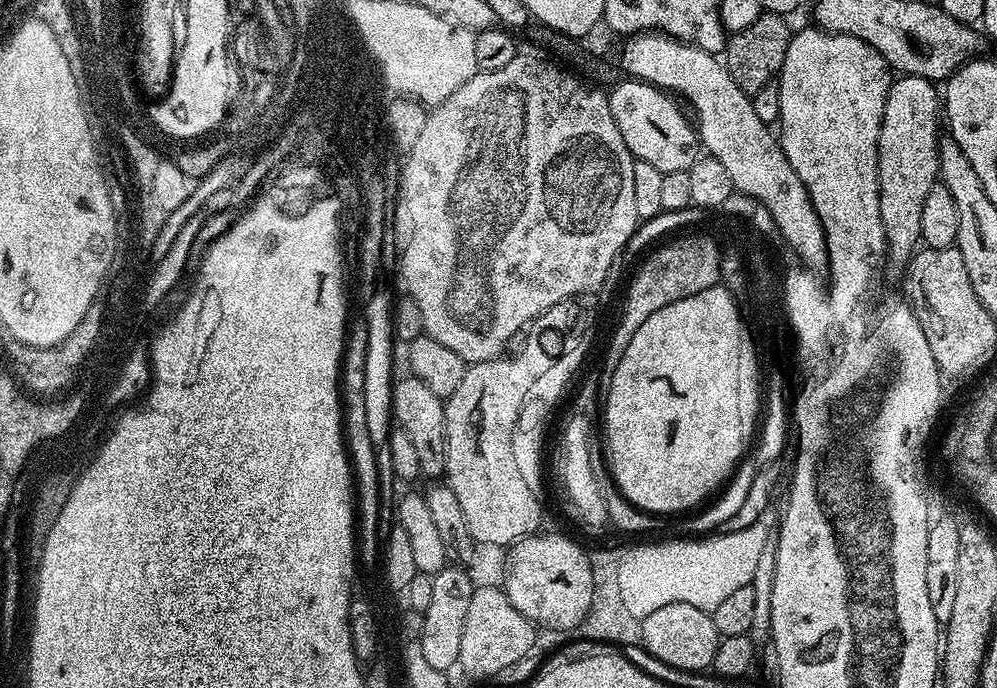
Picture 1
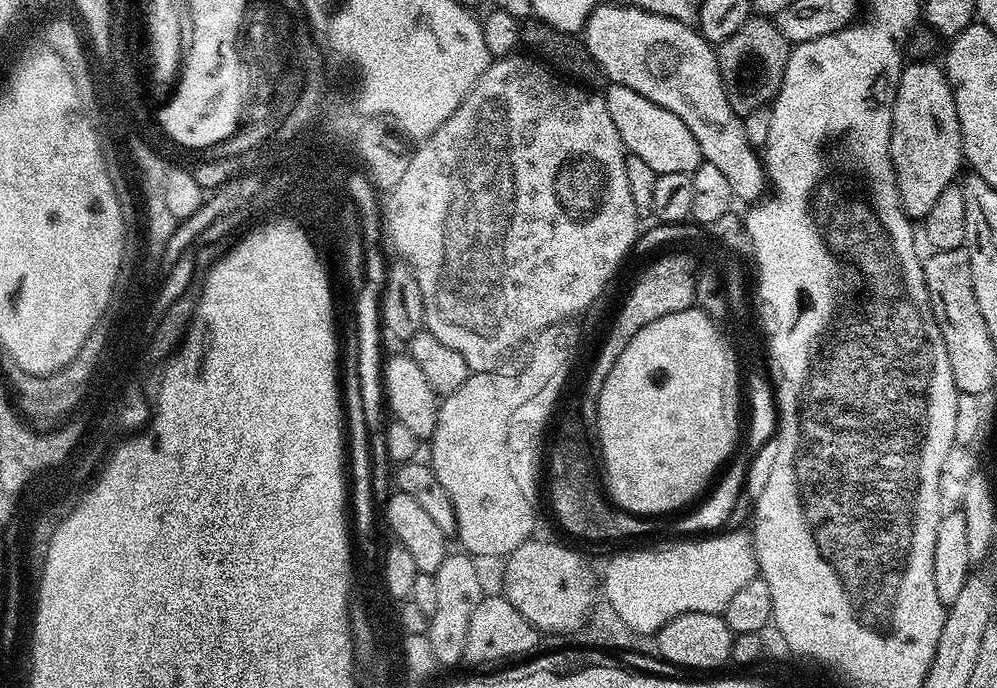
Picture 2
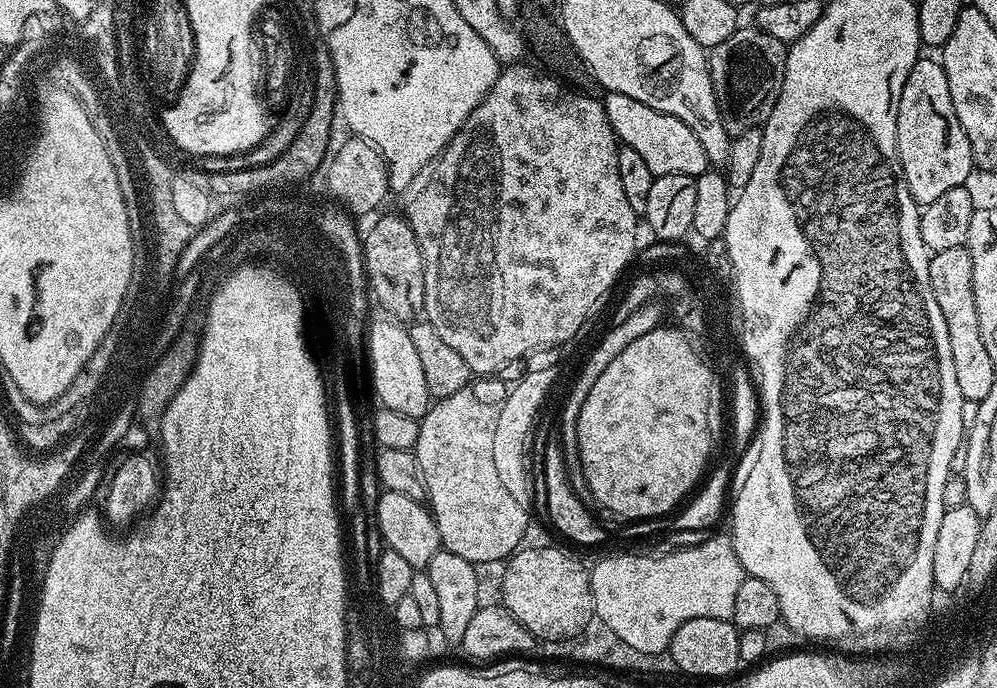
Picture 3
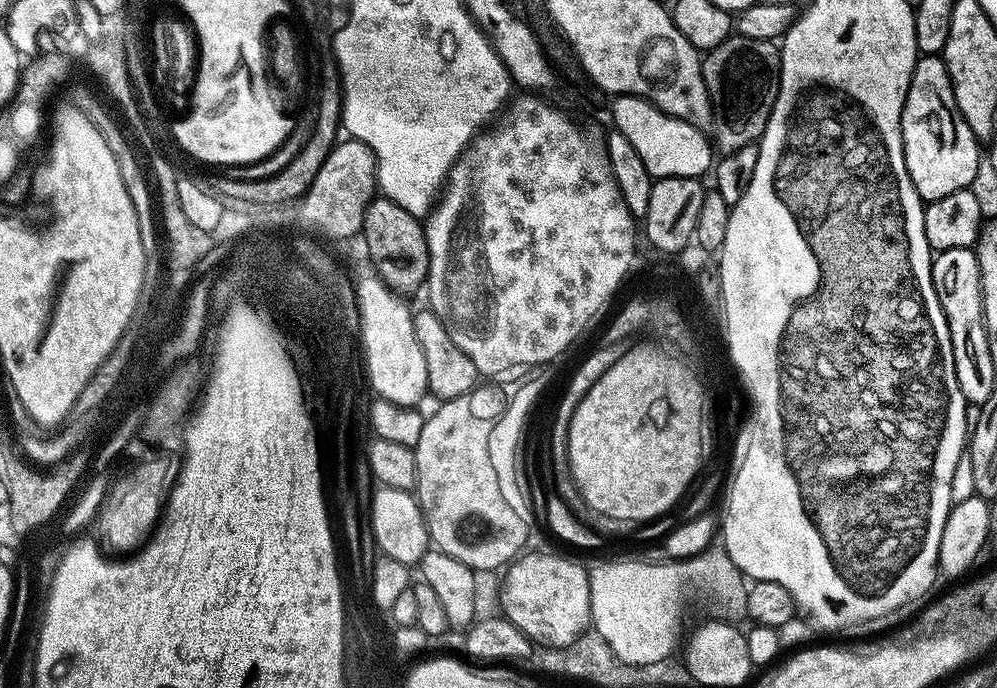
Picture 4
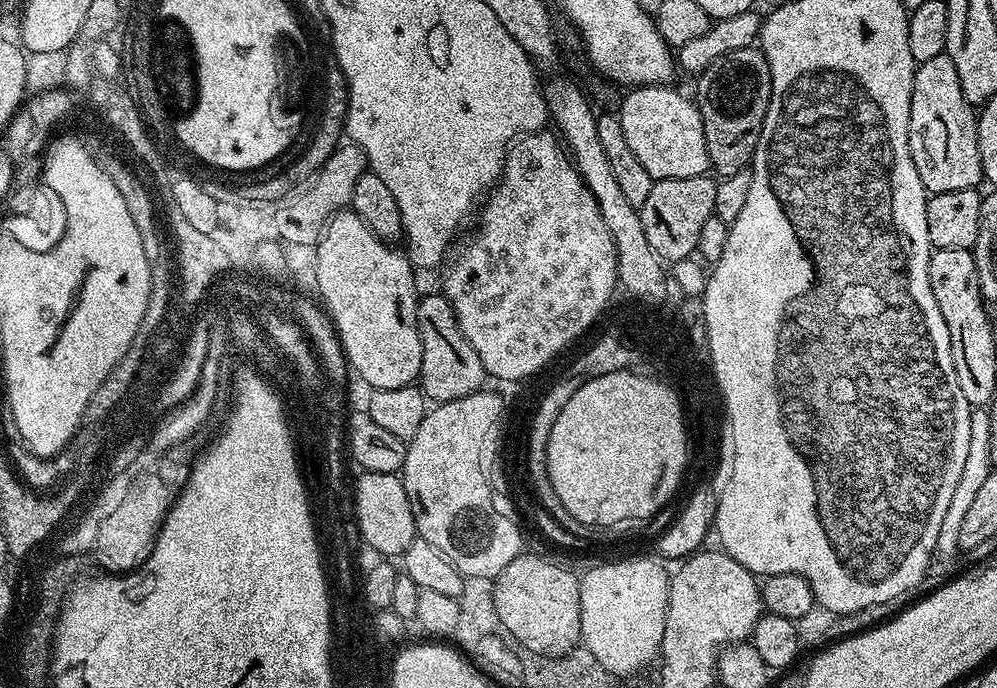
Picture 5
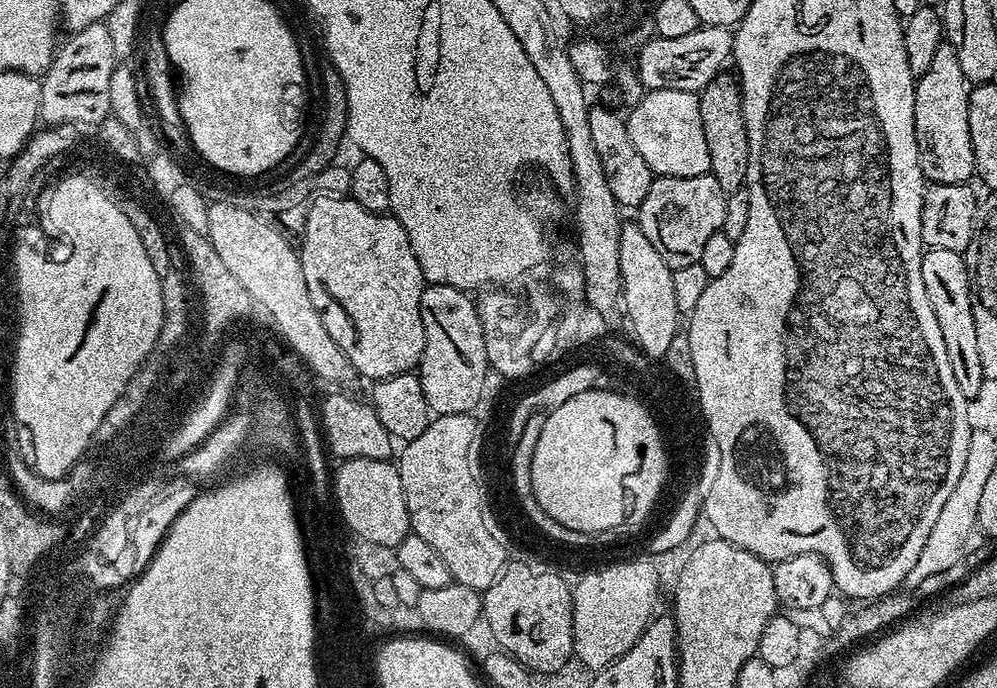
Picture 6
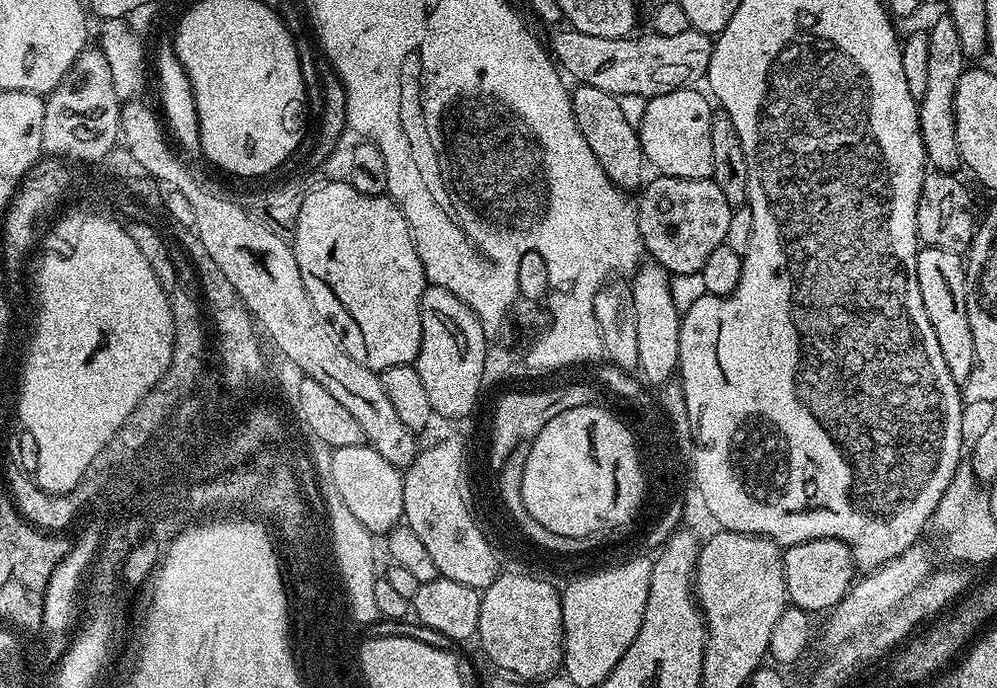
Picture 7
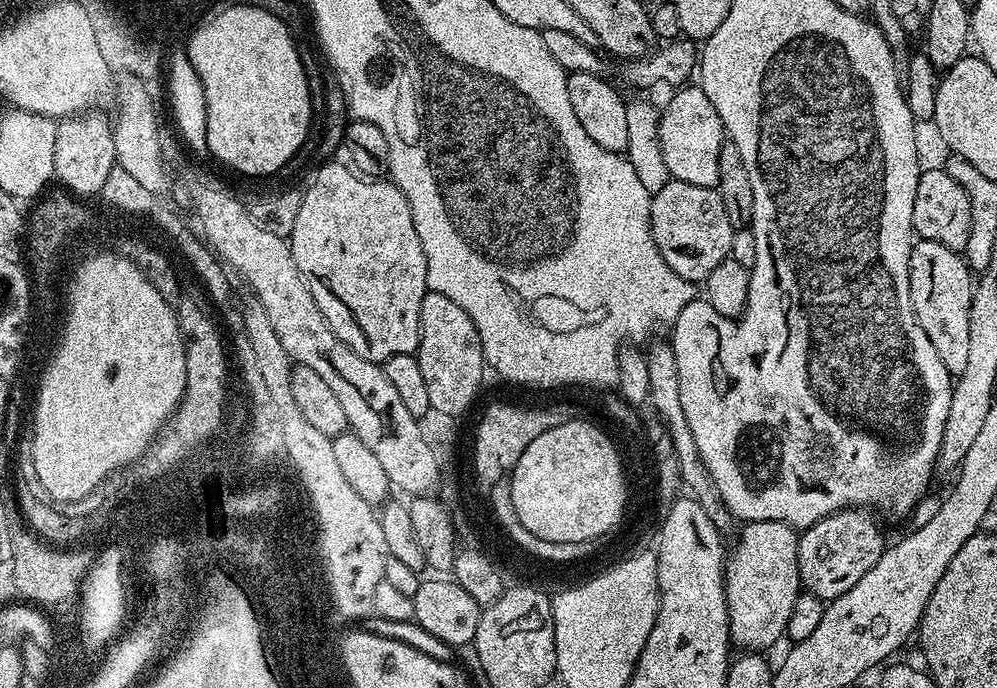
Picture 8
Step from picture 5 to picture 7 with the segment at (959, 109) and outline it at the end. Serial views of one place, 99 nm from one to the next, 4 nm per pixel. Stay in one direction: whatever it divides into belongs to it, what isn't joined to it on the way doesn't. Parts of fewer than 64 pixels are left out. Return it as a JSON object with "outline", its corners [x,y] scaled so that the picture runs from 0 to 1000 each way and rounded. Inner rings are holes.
{"outline":[[[949,20],[936,32],[930,42],[933,61],[933,92],[930,105],[929,137],[921,147],[923,160],[923,193],[927,208],[927,225],[930,237],[938,249],[958,251],[964,243],[961,201],[959,199],[959,167],[957,166],[957,137],[961,113],[965,113],[969,97],[969,83],[965,61],[961,57],[961,44]]]}

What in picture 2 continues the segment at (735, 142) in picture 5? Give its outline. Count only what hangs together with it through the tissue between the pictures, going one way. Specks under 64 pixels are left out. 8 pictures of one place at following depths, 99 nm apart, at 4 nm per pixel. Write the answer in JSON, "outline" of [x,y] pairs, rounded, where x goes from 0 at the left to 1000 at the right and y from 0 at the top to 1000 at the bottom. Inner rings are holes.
{"outline":[[[755,22],[718,70],[718,89],[722,97],[722,110],[726,116],[726,129],[732,154],[743,170],[752,166],[752,160],[773,153],[784,125],[788,108],[792,65],[789,55],[780,44],[777,28]]]}

